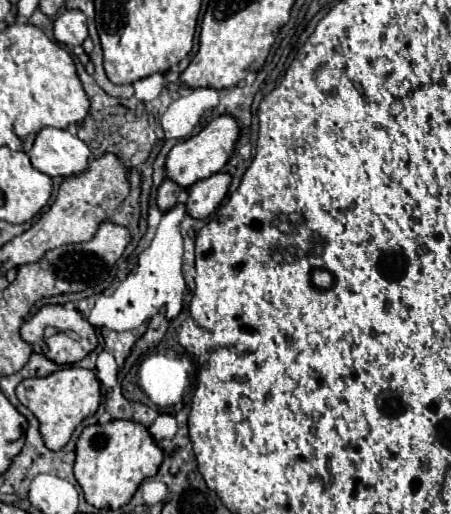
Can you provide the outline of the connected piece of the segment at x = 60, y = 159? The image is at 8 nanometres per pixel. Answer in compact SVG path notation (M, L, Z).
M44 127L30 151L32 165L50 177L68 177L88 167L90 149L66 129Z

